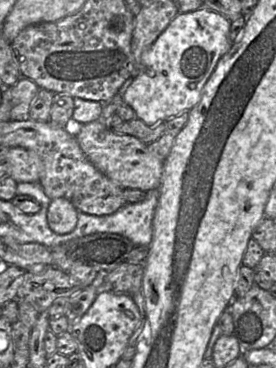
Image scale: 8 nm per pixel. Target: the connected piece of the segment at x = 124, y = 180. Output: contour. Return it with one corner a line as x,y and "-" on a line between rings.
94,121
79,125
76,128
76,139
87,159
121,188
144,192
159,189
164,163
138,138
116,134
102,121

